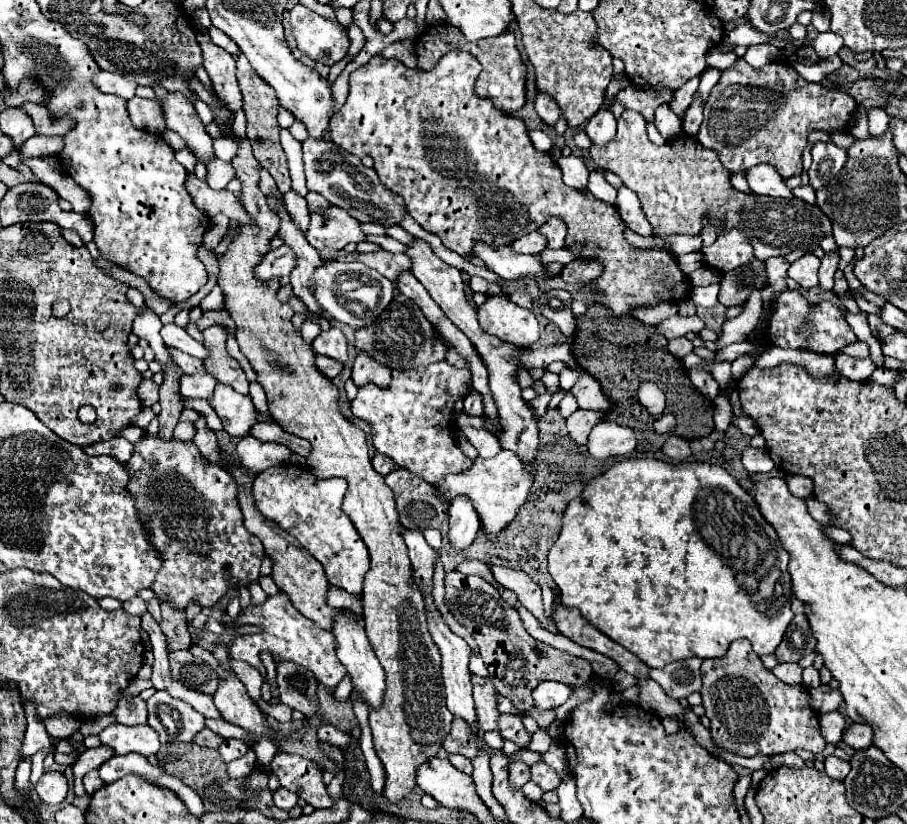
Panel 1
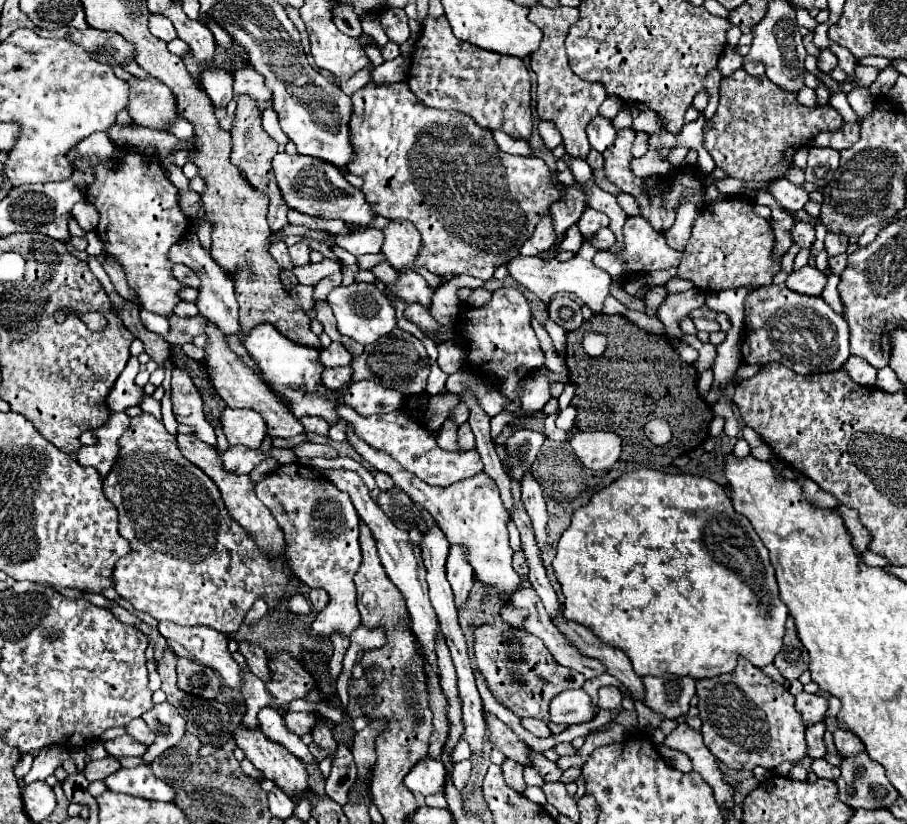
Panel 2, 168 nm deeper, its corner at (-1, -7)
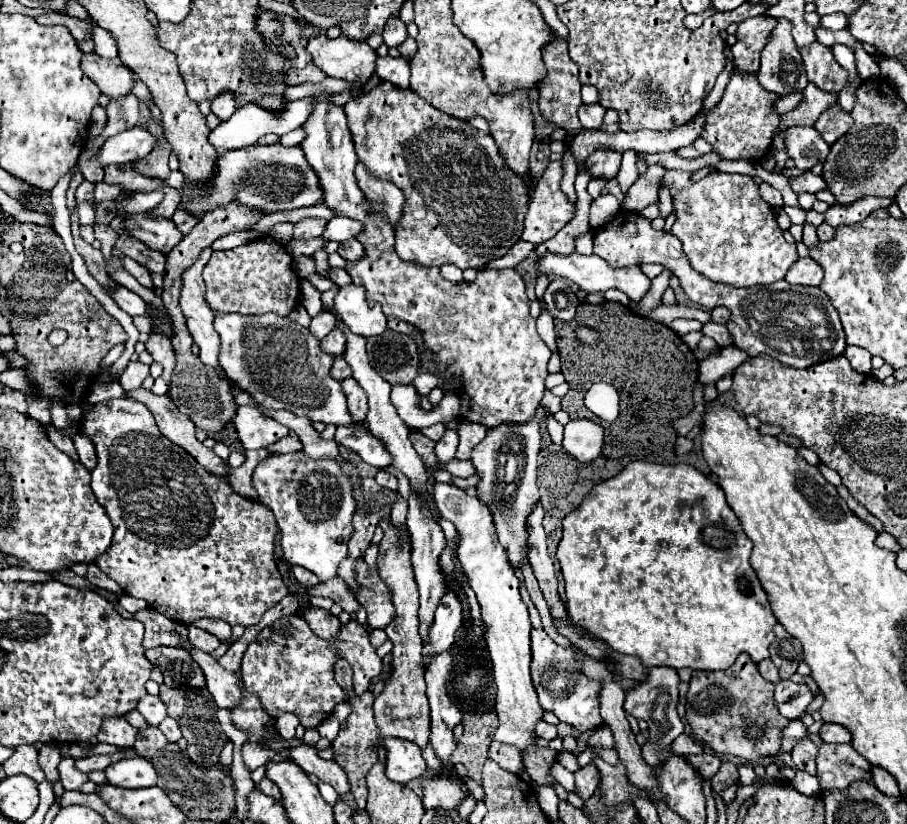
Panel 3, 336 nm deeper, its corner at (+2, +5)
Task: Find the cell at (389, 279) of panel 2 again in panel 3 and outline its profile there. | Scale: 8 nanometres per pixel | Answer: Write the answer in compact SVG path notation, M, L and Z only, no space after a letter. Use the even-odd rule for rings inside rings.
M349 238L349 240L341 242L337 254L345 260L359 260L359 256L363 256L363 246L355 238Z

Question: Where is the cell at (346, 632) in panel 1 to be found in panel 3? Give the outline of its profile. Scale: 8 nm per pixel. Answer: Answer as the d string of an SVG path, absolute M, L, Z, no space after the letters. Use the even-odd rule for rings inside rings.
M305 452L271 454L257 464L253 486L259 492L259 500L275 514L285 560L311 570L321 580L337 576L339 562L347 558L347 542L353 532L351 518L355 512L351 484L347 484L339 462L315 460Z

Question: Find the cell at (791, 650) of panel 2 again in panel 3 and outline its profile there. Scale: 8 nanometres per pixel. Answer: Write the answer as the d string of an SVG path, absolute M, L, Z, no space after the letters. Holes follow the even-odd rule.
M781 624L775 626L775 642L771 644L771 660L779 668L781 680L791 678L797 672L797 666L803 662L801 644L797 638L793 638Z

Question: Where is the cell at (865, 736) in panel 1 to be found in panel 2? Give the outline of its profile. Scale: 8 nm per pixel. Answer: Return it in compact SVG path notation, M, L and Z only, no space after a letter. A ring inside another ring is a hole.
M836 730L834 732L834 744L842 756L856 756L856 754L864 752L862 740L858 740L854 736L854 732L848 732L848 730Z

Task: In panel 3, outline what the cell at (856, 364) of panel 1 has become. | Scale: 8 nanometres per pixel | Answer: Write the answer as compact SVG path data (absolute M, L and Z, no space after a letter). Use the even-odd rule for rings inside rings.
M847 346L845 358L851 362L851 368L861 374L871 374L871 354L861 346Z

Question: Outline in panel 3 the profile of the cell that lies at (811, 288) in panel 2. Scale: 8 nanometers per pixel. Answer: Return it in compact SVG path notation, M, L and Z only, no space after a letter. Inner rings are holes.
M799 258L787 272L785 280L789 284L819 286L823 280L823 268L813 258Z

